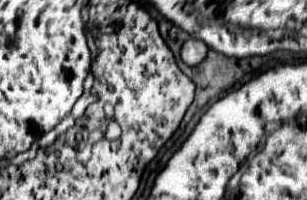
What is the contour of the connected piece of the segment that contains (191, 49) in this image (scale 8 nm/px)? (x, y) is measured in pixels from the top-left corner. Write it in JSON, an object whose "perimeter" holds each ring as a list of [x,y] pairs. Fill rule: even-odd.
{"perimeter":[[[189,39],[189,41],[183,43],[181,59],[183,59],[187,65],[195,67],[195,65],[199,65],[199,63],[207,57],[207,53],[209,53],[209,47],[207,47],[203,41],[199,41],[199,39]]]}

